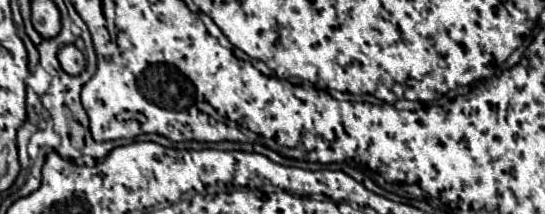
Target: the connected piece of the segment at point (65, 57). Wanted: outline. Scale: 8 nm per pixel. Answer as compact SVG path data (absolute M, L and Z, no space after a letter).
M71 43L71 45L63 45L57 53L61 67L69 73L69 75L77 75L85 69L85 57L83 53Z

